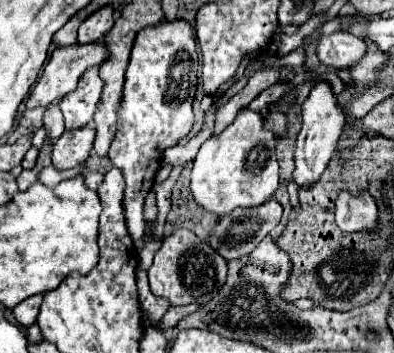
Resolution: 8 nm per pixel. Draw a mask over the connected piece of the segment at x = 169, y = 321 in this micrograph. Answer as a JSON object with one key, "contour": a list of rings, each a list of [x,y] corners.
{"contour":[[[185,305],[185,307],[171,307],[165,315],[163,315],[163,319],[159,321],[159,329],[169,329],[169,327],[175,327],[185,315],[189,315],[189,313],[193,313],[193,311],[197,311],[199,307],[197,305]]]}

